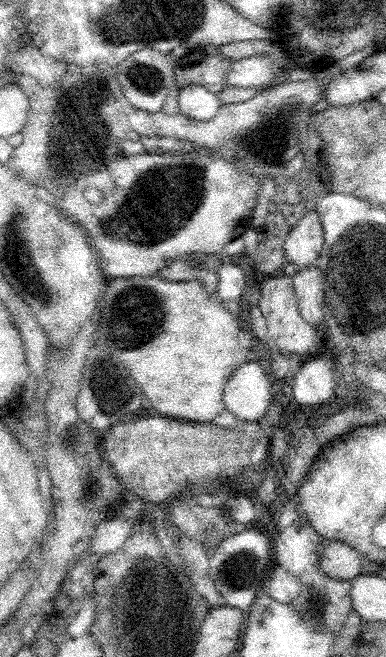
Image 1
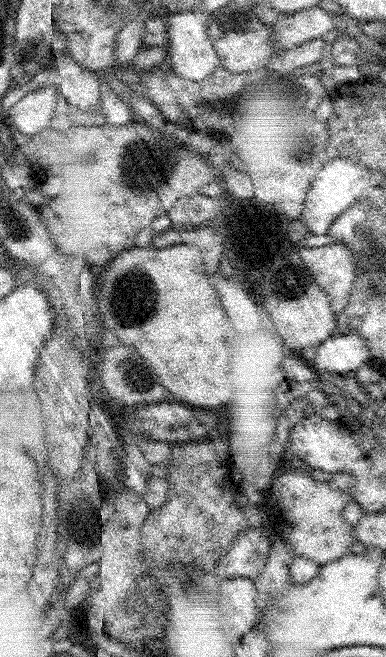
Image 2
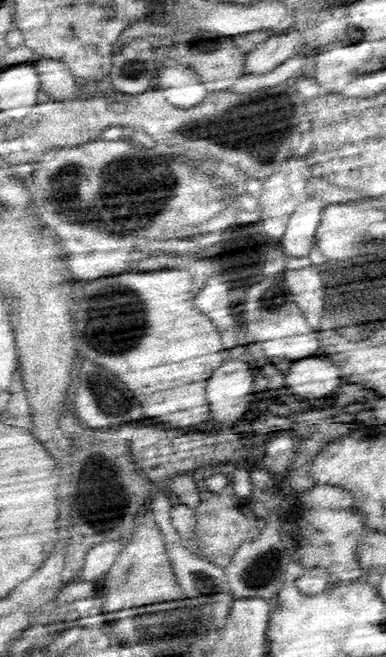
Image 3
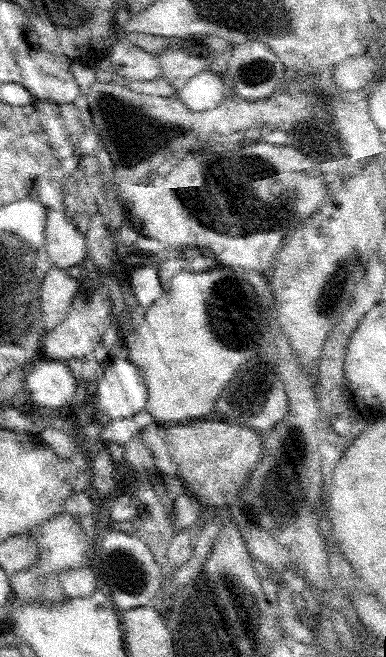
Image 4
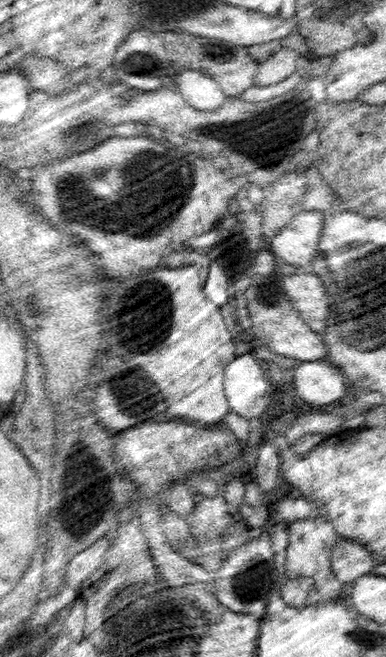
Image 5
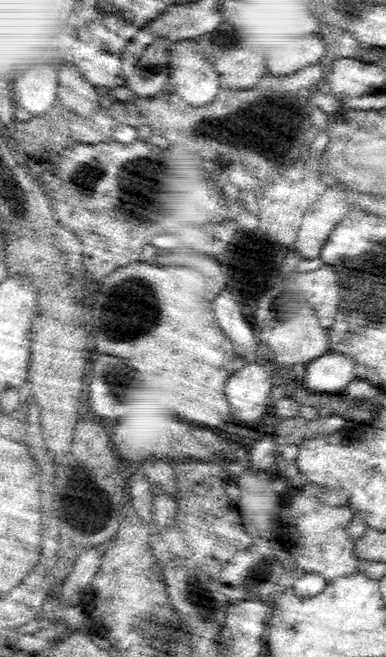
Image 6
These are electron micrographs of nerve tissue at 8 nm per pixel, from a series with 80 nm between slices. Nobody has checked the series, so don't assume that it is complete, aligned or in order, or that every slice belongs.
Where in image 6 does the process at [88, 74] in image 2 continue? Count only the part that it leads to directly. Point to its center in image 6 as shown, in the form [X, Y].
[75, 91]

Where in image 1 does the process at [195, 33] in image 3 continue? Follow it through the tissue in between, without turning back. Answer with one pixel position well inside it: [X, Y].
[191, 63]

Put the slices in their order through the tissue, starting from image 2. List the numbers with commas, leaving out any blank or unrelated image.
2, 6, 3, 5, 4, 1

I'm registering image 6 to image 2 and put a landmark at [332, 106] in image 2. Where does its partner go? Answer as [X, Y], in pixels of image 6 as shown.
[332, 131]

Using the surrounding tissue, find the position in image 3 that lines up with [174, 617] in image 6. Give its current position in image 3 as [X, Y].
[181, 612]

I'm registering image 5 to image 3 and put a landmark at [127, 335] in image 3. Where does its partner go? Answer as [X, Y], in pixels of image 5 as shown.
[159, 330]

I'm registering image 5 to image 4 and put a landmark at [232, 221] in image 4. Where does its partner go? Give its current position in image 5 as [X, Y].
[148, 221]

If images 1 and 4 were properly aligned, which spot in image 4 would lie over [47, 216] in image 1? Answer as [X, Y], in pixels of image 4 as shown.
[322, 218]

